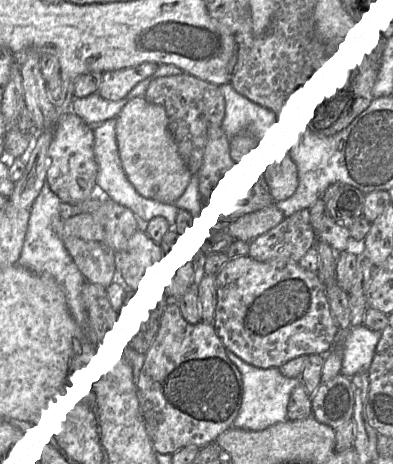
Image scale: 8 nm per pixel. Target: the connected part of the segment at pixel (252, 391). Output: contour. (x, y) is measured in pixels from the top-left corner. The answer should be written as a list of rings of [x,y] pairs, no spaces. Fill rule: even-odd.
[[[228,349],[225,350],[228,359],[237,367],[243,384],[243,398],[236,418],[234,428],[260,431],[287,419],[287,406],[292,390],[302,383],[300,378],[288,378],[281,374],[278,367],[260,368],[251,365]]]

